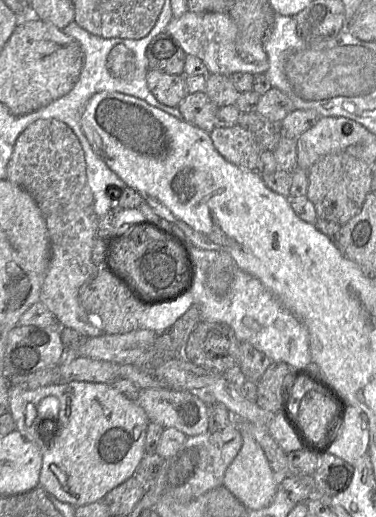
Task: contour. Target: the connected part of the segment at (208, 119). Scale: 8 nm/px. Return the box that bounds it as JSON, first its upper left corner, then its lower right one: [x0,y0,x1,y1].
[178,92,219,134]

